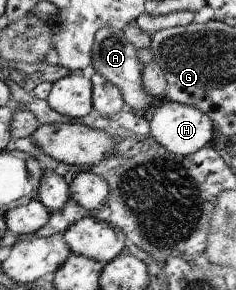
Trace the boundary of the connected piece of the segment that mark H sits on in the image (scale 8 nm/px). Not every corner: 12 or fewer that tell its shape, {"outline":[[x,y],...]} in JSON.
{"outline":[[162,98],[148,115],[150,134],[170,153],[209,146],[211,118]]}

